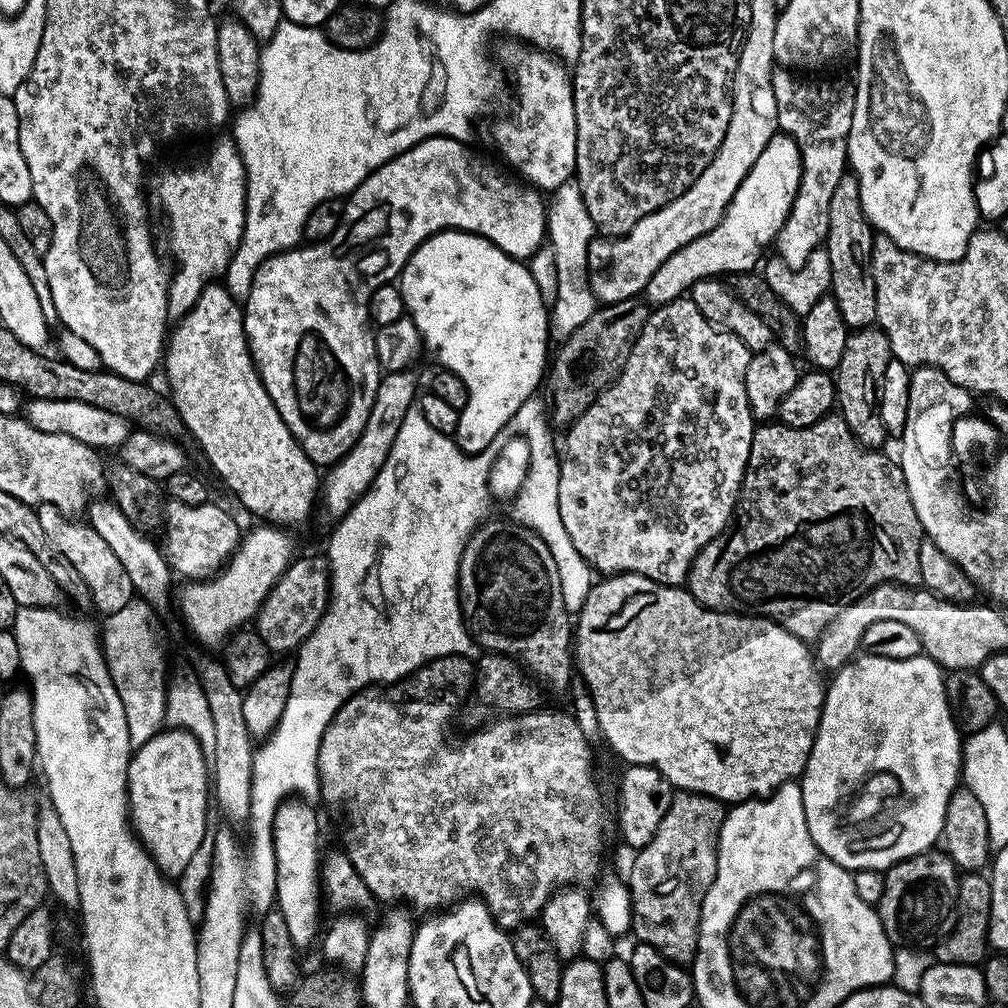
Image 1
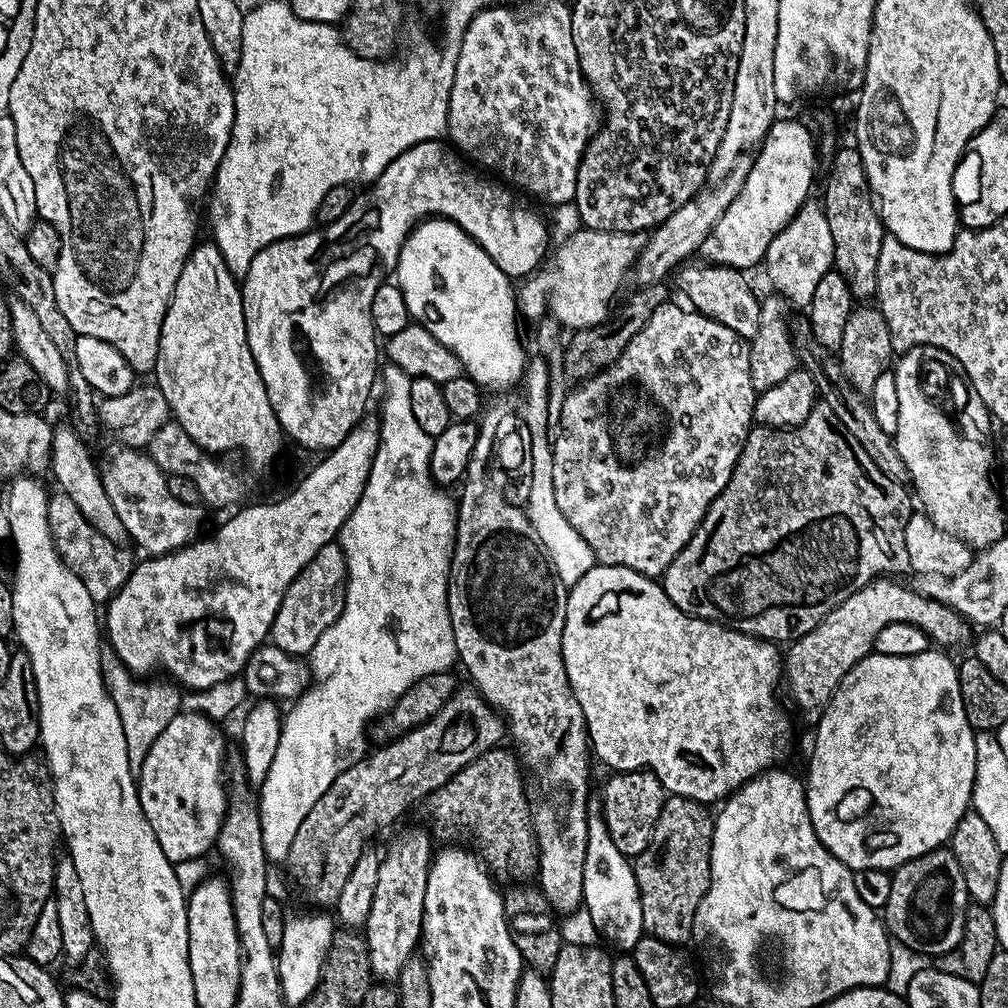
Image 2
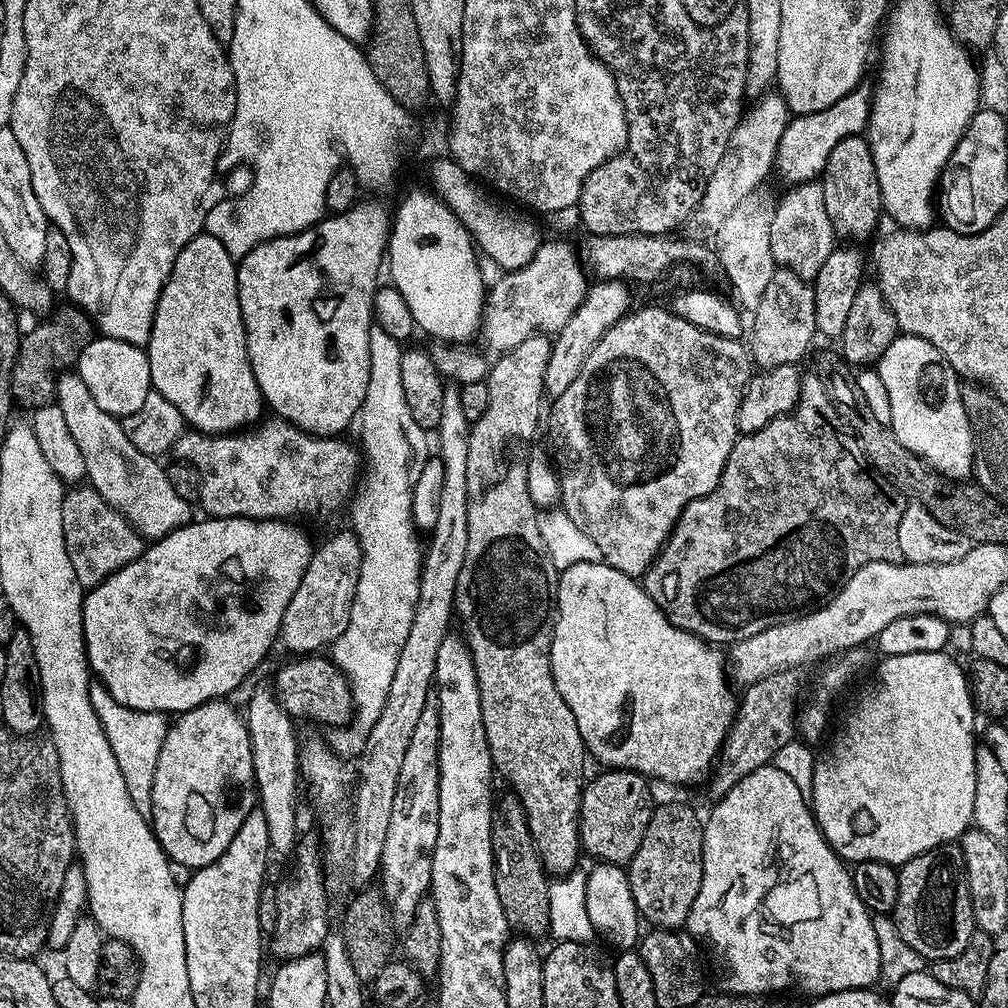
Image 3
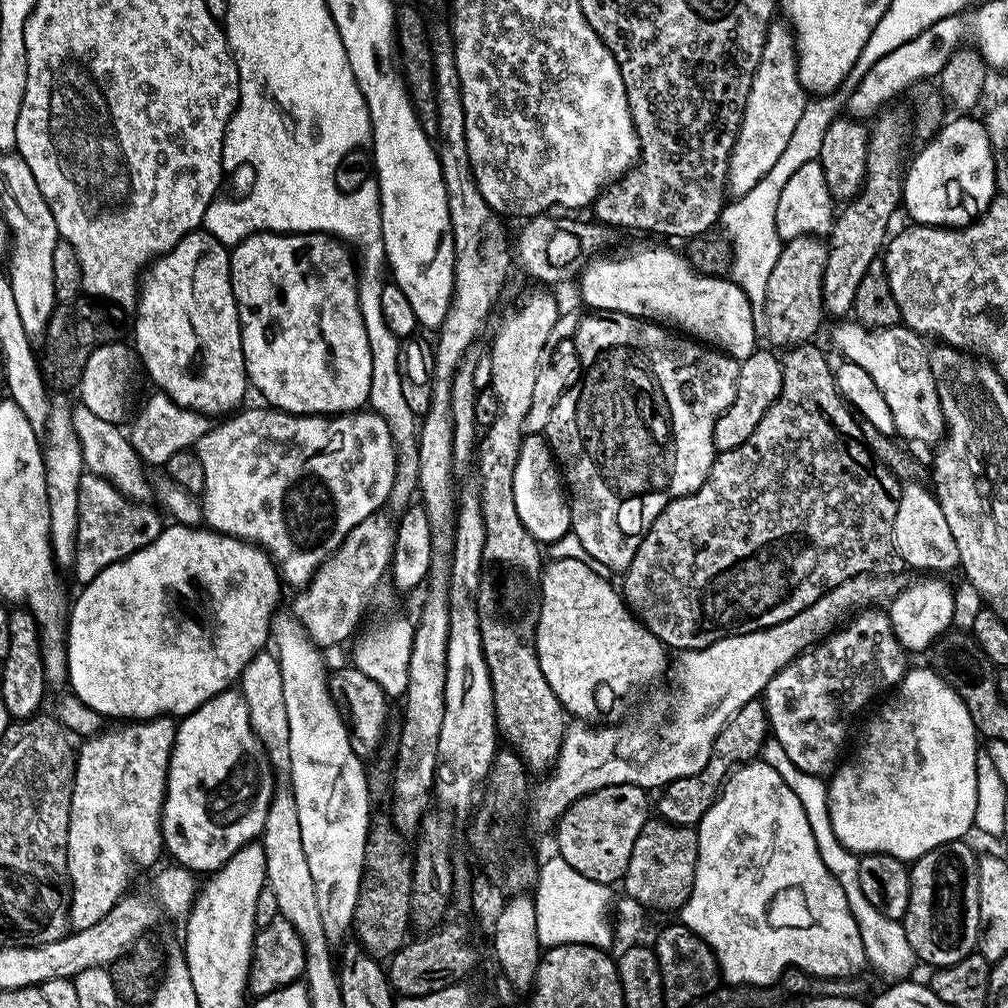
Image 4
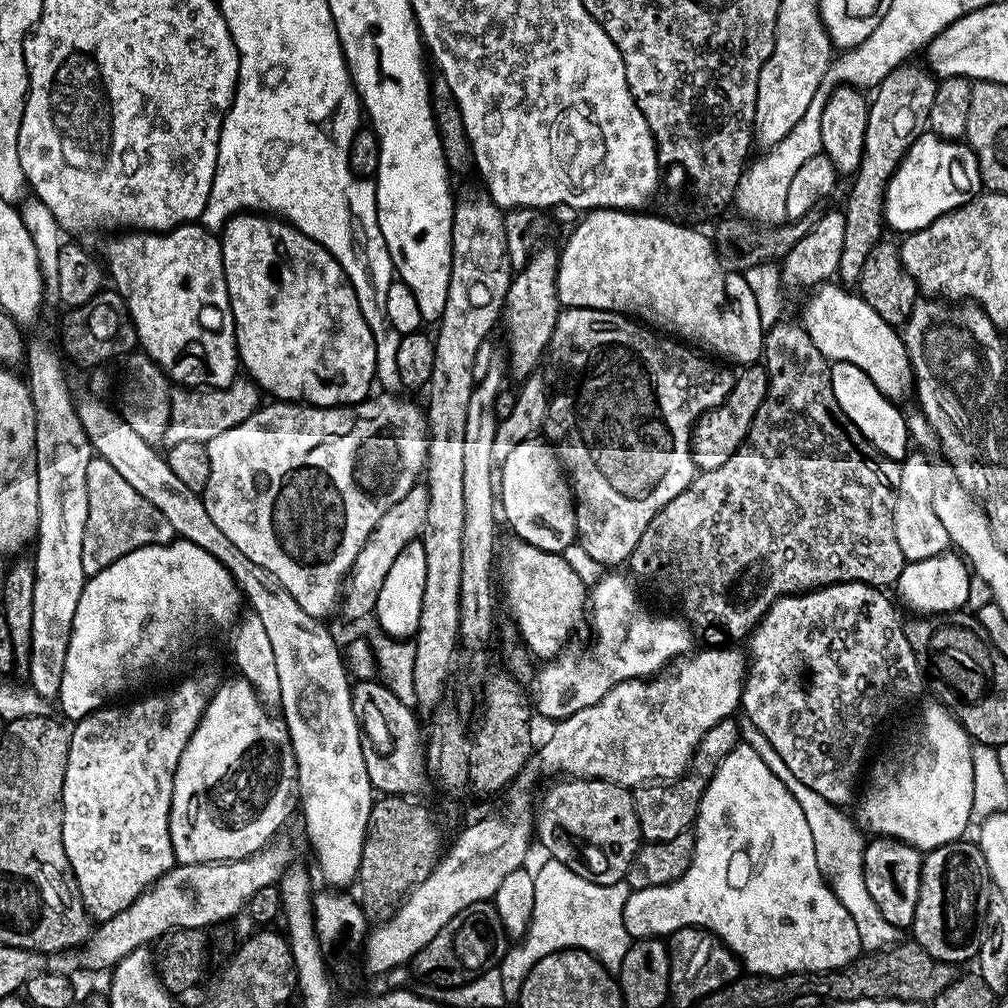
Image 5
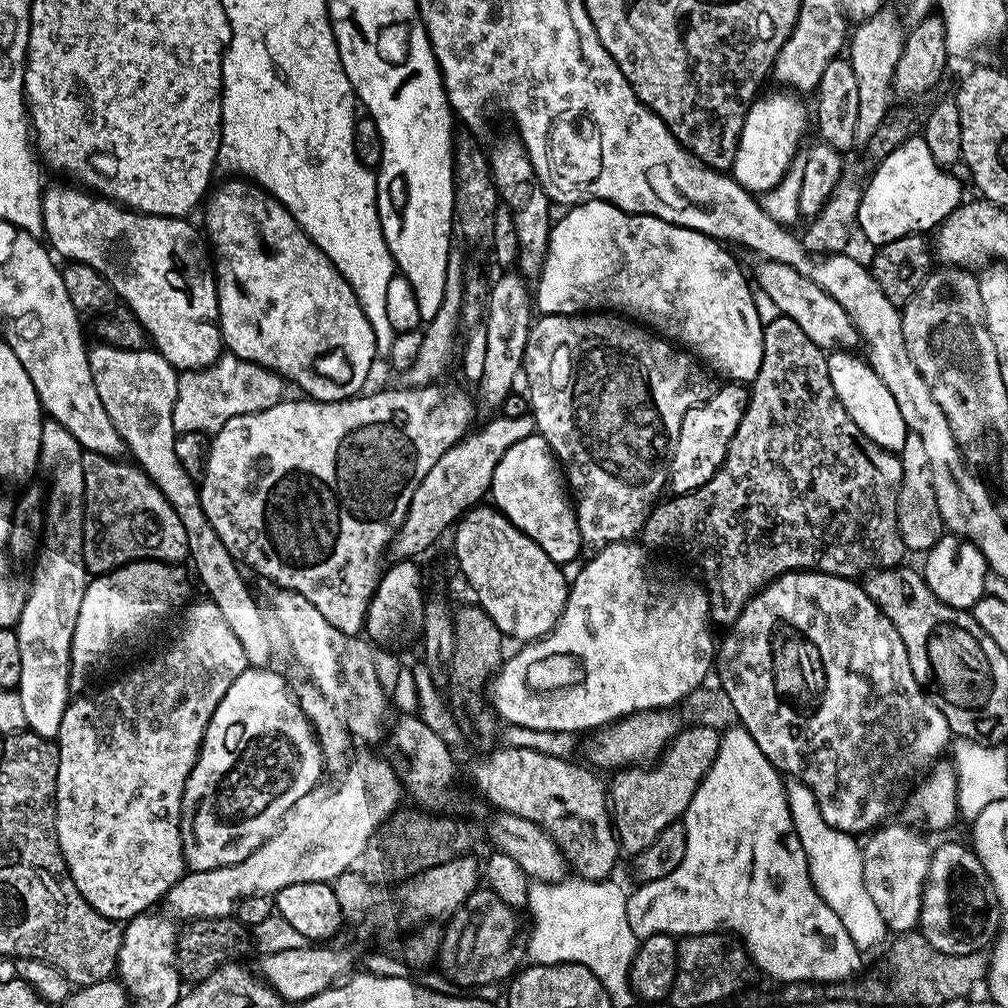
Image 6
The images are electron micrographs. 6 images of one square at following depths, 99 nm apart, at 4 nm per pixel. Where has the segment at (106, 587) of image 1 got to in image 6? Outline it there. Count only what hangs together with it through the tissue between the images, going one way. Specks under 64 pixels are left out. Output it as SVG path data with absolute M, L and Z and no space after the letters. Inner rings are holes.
M85 452L84 566L89 573L112 572L135 560L180 562L188 556L186 530L174 514L174 506L135 463Z

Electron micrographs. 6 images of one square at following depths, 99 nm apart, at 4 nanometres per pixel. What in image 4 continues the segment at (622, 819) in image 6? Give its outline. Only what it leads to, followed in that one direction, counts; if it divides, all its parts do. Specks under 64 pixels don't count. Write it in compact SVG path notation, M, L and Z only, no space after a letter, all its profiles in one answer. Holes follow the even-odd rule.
M759 699L746 702L730 722L714 738L714 746L710 750L710 758L698 774L690 774L686 778L673 780L659 793L660 801L655 801L654 808L658 811L659 819L669 824L683 824L685 826L699 825L700 819L714 806L714 802L720 796L720 790L728 780L730 773L757 759L761 755L764 743L769 739L768 716L764 713L764 705Z

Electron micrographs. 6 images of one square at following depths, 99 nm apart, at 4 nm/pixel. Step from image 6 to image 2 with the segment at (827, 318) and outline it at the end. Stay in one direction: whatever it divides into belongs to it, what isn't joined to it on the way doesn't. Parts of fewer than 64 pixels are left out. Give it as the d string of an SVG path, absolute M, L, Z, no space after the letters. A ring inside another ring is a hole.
M923 344L903 353L895 361L894 371L898 386L896 449L902 462L906 462L908 480L919 507L920 504L924 507L921 508L923 515L929 516L938 530L954 534L973 550L997 544L1006 532L1004 504L992 485L994 448L984 441L984 432L980 429L990 420L982 398L970 391L956 360L946 354L946 350L934 346ZM940 400L948 400L950 411L960 411L960 432L947 410L940 408Z

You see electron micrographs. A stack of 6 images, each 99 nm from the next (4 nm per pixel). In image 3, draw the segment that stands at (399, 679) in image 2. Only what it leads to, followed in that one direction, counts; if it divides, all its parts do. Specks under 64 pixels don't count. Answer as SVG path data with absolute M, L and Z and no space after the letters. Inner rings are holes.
M375 326L370 330L370 382L366 386L364 406L358 416L358 428L359 424L364 431L362 450L366 455L366 475L362 480L362 491L351 505L350 528L356 533L360 553L364 557L360 563L360 577L348 625L343 634L330 645L330 659L343 670L345 678L348 679L354 705L354 726L337 731L337 736L330 740L331 747L340 754L359 754L364 749L368 732L374 722L378 722L378 714L382 714L382 706L386 706L386 698L390 694L390 682L394 682L398 654L406 642L406 634L410 634L410 622L414 622L414 610L420 597L422 540L416 537L418 529L412 522L412 495L422 474L422 466L429 455L428 440L424 437L427 436L425 429L420 428L414 418L410 418L410 409L407 408L406 397L402 394L401 341L390 338L386 330Z

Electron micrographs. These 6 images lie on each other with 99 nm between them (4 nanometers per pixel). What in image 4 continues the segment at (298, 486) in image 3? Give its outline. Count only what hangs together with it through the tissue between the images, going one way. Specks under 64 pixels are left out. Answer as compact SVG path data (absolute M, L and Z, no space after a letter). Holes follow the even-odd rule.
M245 407L220 422L225 424L220 424L217 428L216 425L209 427L208 432L202 434L202 438L198 438L194 450L202 462L202 471L206 473L206 486L202 493L203 523L211 531L221 532L223 536L247 540L248 543L263 548L278 565L278 571L285 585L303 586L312 579L313 574L322 566L322 562L326 562L326 558L330 558L338 550L338 546L342 546L342 542L350 534L350 530L358 526L358 522L377 515L383 509L380 507L389 503L396 477L396 443L392 440L392 431L387 422L371 410L357 410L351 414L296 416L293 412L282 412L279 408L263 407Z

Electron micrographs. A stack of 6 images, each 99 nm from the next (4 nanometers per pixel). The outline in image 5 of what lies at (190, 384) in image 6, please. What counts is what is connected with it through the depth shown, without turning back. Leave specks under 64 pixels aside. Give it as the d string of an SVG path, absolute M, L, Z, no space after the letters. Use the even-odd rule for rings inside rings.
M237 378L228 388L185 388L176 386L171 389L168 401L170 412L163 443L167 446L178 446L178 442L202 442L218 438L218 434L230 430L230 426L238 426L238 422L246 422L250 414L261 407L262 392L251 379Z

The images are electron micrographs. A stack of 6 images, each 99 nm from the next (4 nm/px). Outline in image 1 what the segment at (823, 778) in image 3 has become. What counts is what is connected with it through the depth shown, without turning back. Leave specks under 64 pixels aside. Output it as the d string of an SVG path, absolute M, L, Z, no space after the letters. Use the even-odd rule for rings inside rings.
M923 654L914 658L882 658L881 656L857 655L843 664L831 677L824 693L824 703L820 709L820 725L816 727L812 737L812 749L808 751L804 762L802 779L799 781L802 790L802 806L806 814L806 826L810 830L810 838L838 866L849 870L858 868L875 868L887 870L892 865L910 858L914 854L922 854L933 847L932 843L940 840L940 831L946 818L946 802L957 791L961 783L961 751L962 733L957 728L944 689L945 673L940 665L935 664L929 656Z

